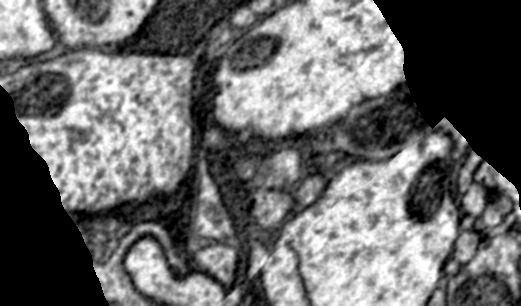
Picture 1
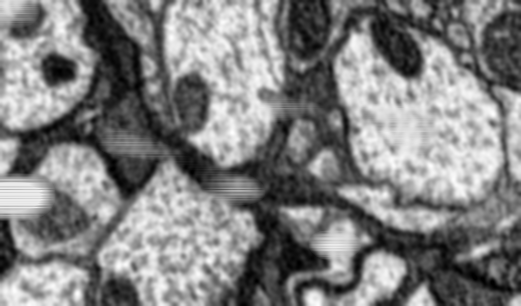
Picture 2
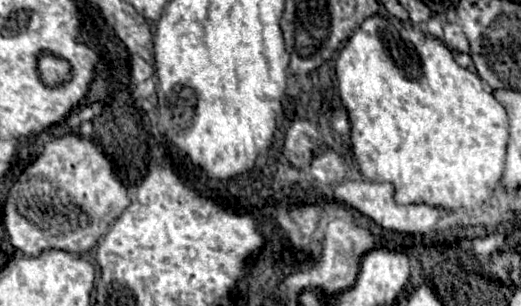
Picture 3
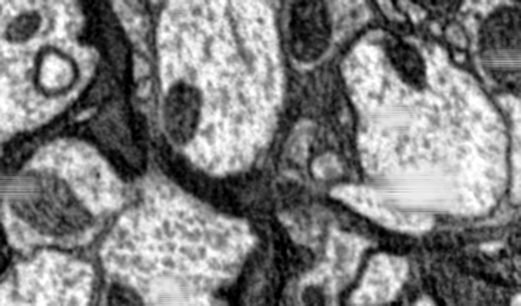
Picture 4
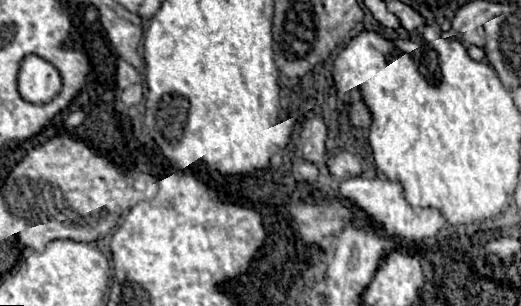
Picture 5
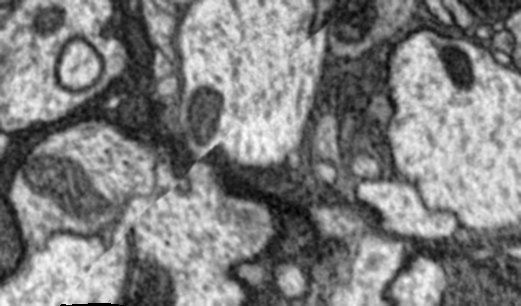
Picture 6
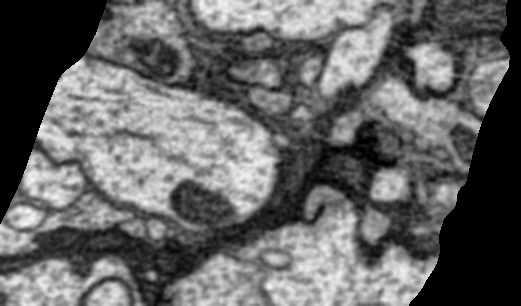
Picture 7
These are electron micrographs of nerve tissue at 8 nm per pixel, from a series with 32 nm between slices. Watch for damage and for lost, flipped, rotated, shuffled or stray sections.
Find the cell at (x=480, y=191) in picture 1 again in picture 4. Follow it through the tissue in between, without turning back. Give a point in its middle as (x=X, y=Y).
(x=417, y=15)

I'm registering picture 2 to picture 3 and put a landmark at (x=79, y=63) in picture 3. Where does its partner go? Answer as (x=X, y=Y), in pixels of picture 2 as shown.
(x=84, y=62)

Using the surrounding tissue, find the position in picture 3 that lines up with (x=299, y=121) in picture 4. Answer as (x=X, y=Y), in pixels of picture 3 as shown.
(x=296, y=126)

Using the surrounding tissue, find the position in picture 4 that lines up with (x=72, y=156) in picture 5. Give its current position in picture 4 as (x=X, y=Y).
(x=80, y=149)

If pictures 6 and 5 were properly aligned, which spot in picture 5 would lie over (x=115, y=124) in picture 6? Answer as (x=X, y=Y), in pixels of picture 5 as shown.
(x=84, y=138)

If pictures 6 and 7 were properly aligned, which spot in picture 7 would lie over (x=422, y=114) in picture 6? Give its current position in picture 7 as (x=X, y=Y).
(x=275, y=9)

